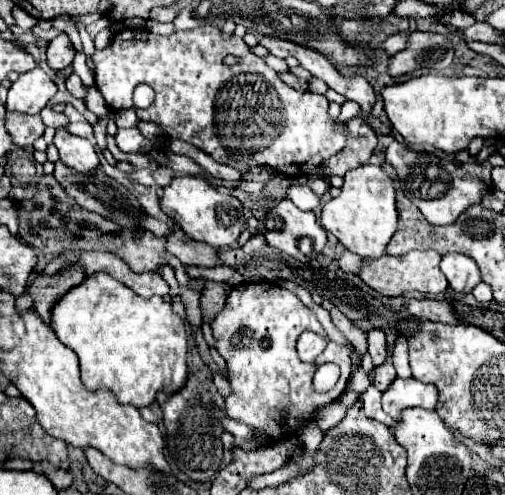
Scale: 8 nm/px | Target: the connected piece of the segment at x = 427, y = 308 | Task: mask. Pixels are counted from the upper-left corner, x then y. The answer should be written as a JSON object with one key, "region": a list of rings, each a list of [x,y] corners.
{"region":[[[410,300],[406,304],[406,310],[416,316],[418,320],[432,320],[442,324],[460,324],[462,320],[456,316],[454,306],[448,302],[436,302],[436,300]]]}

